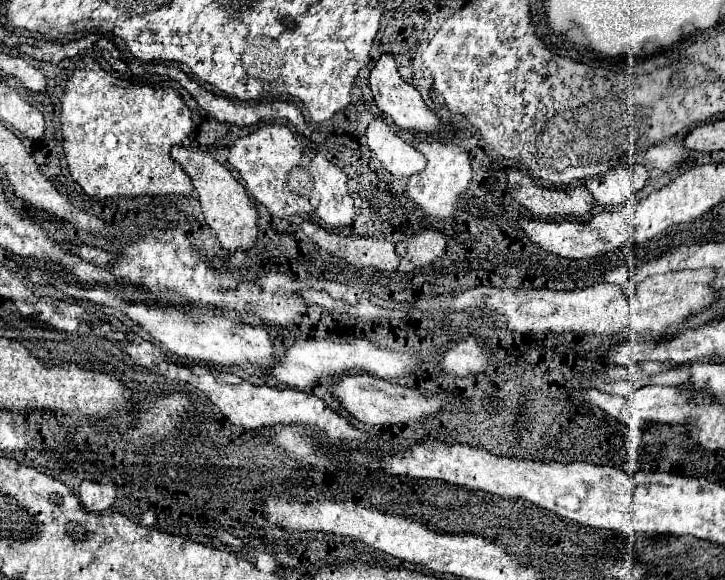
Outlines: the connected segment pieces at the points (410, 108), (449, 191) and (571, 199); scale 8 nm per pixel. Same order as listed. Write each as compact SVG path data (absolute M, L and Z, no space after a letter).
M383 53L373 65L371 65L371 71L369 71L369 85L371 85L371 93L373 93L373 99L377 103L377 107L389 115L393 119L393 123L397 127L405 127L405 129L415 129L415 131L423 131L423 133L441 133L441 131L451 131L449 125L441 123L439 117L427 109L427 105L423 103L419 91L409 83L405 83L402 77L397 73L397 65L395 65L395 59L393 55L389 53Z
M437 135L415 141L415 149L421 151L427 157L427 167L423 169L423 173L409 177L409 185L407 185L409 195L415 199L417 205L423 207L423 211L427 215L433 215L439 221L453 217L455 211L457 211L459 199L465 195L465 191L471 183L469 153L457 141L439 139Z
M511 169L507 175L507 191L513 193L515 201L521 203L535 217L553 217L553 215L585 215L595 205L587 187L575 187L569 191L547 189L535 185L529 175Z

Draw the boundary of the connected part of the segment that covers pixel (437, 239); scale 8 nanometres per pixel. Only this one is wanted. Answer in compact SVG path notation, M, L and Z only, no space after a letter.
M421 229L419 233L403 239L397 243L399 253L399 271L408 273L431 264L431 261L439 259L445 254L447 248L446 238L437 229Z

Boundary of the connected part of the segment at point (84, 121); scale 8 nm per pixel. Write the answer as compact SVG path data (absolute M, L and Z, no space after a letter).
M83 57L67 79L59 119L71 177L88 196L105 199L193 191L191 177L169 155L171 147L183 143L193 131L191 111L173 87L129 83L103 71L93 57Z

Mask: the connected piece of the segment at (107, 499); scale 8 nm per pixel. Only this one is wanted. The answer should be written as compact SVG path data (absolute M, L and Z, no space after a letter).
M83 481L79 487L79 501L87 511L103 513L115 501L115 485L111 481Z

